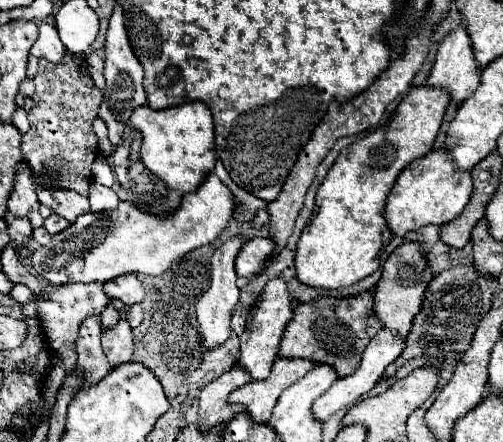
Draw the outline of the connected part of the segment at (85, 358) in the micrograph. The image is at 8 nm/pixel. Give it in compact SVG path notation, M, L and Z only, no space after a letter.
M88 316L78 332L80 334L76 340L76 352L78 352L76 366L86 372L84 384L88 382L94 384L96 380L102 380L110 370L100 346L100 316Z

